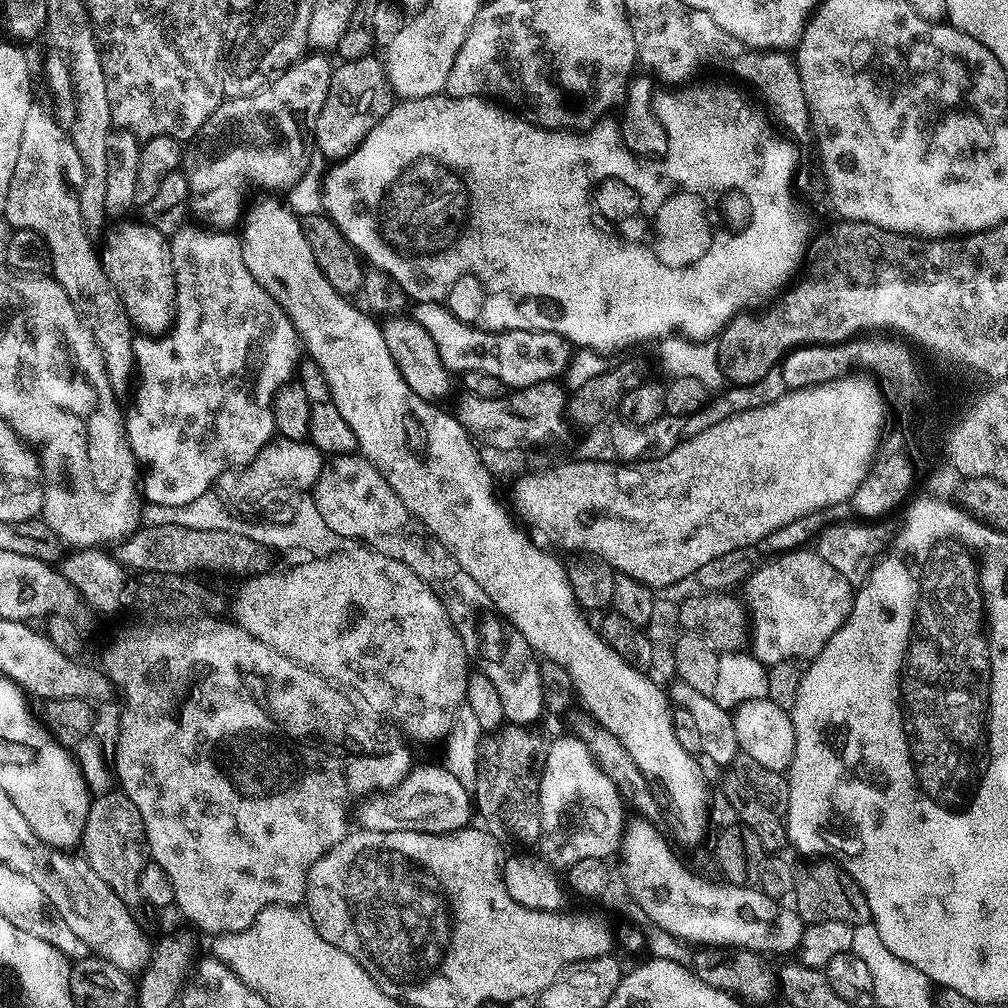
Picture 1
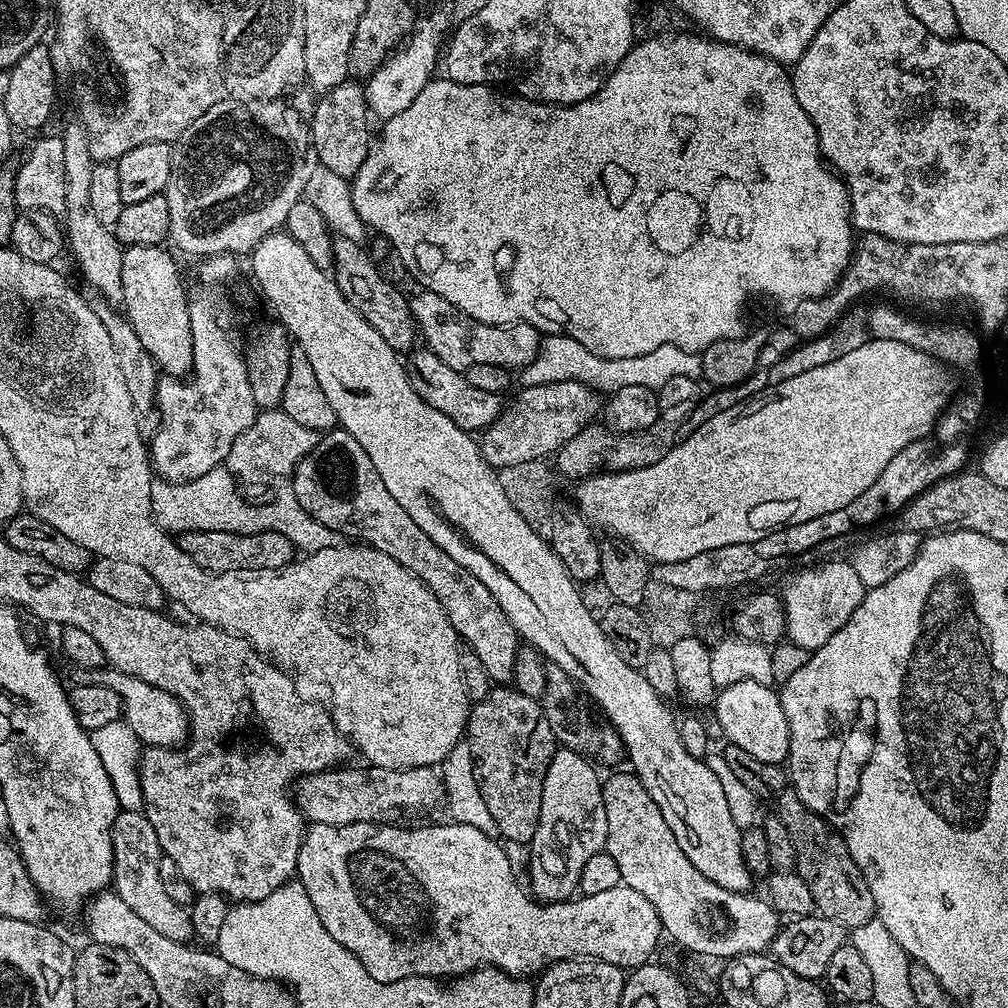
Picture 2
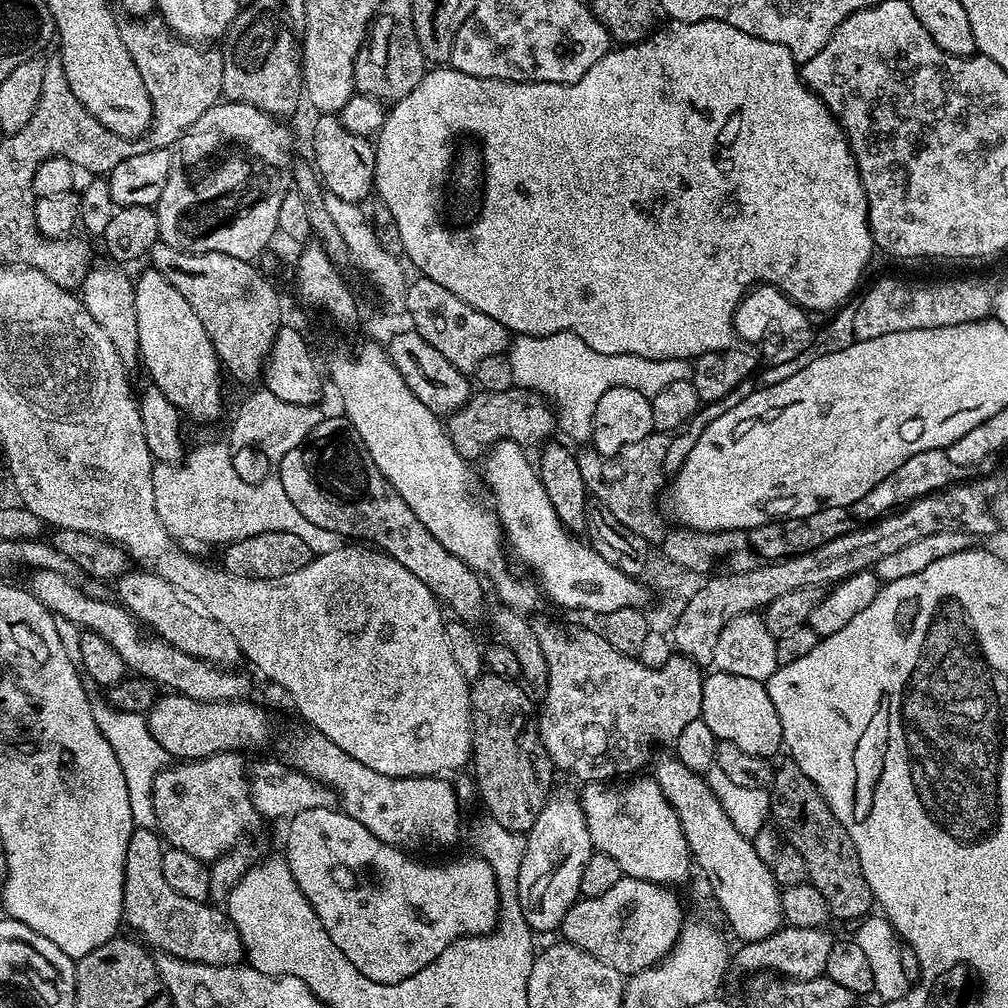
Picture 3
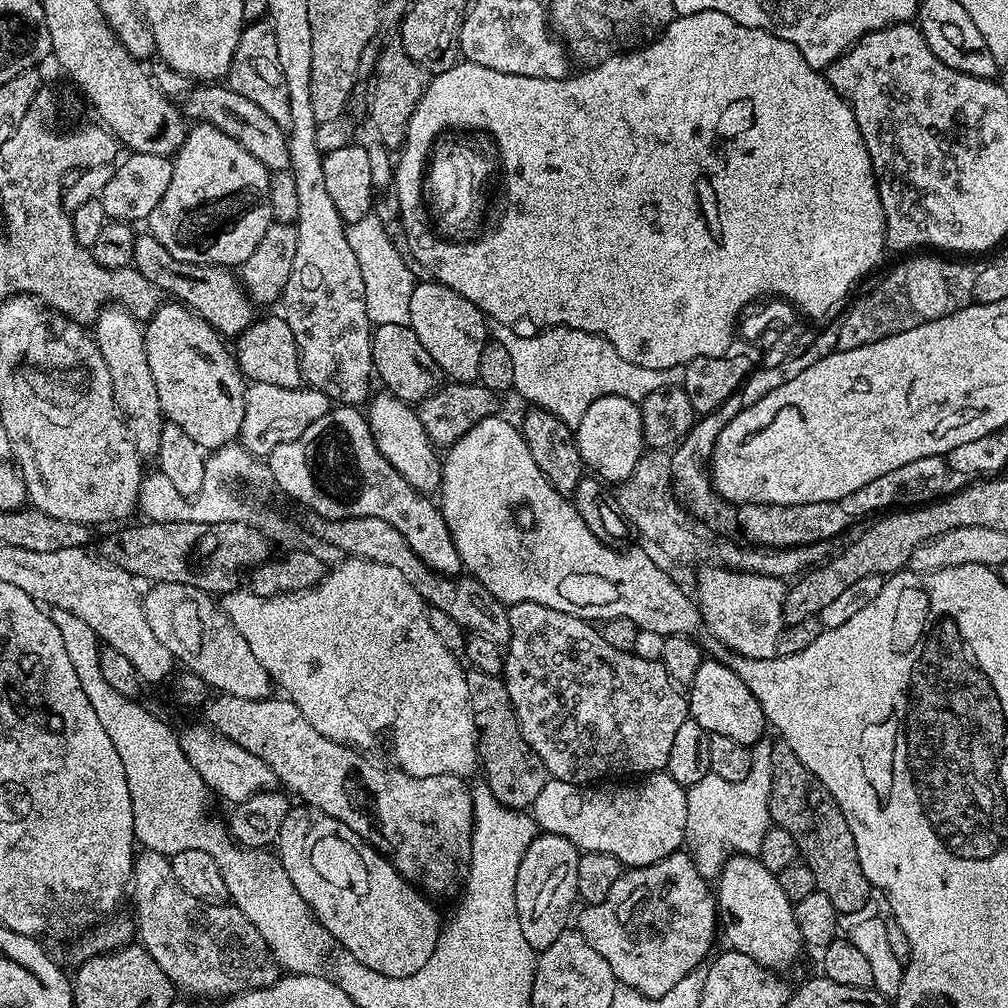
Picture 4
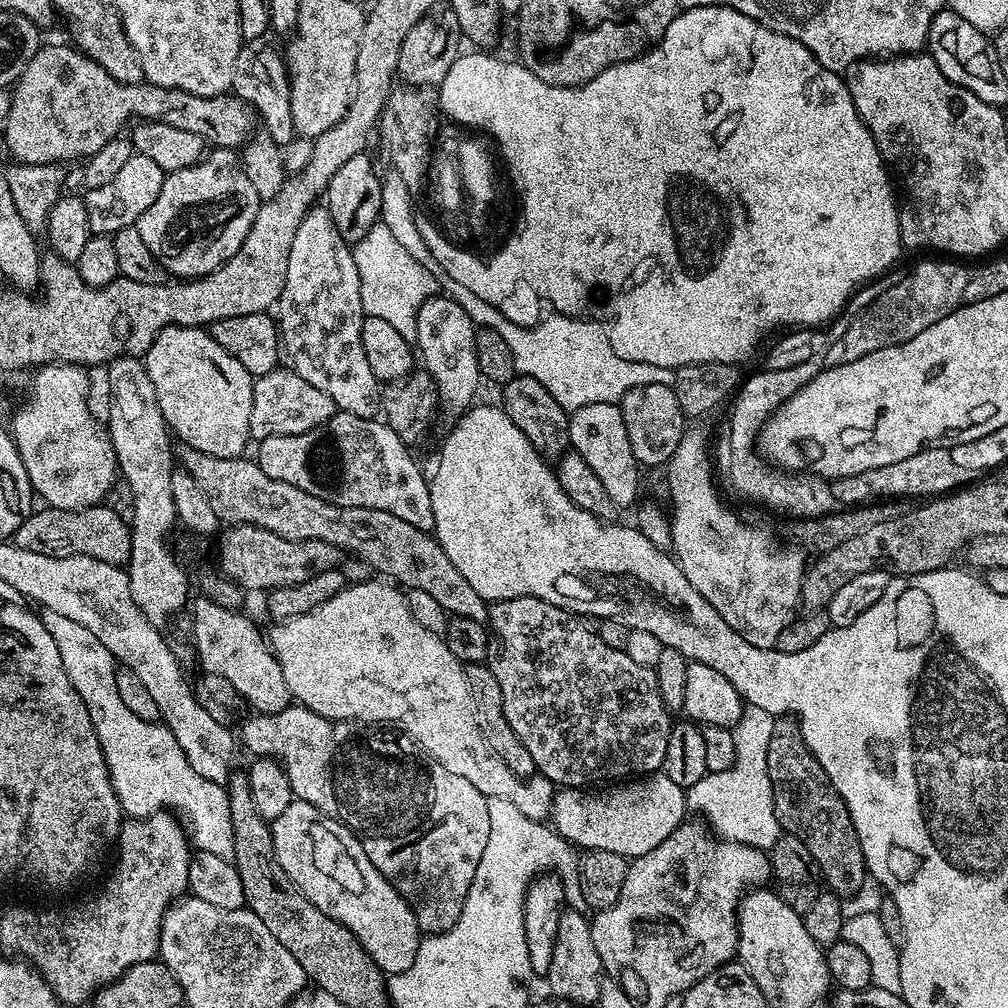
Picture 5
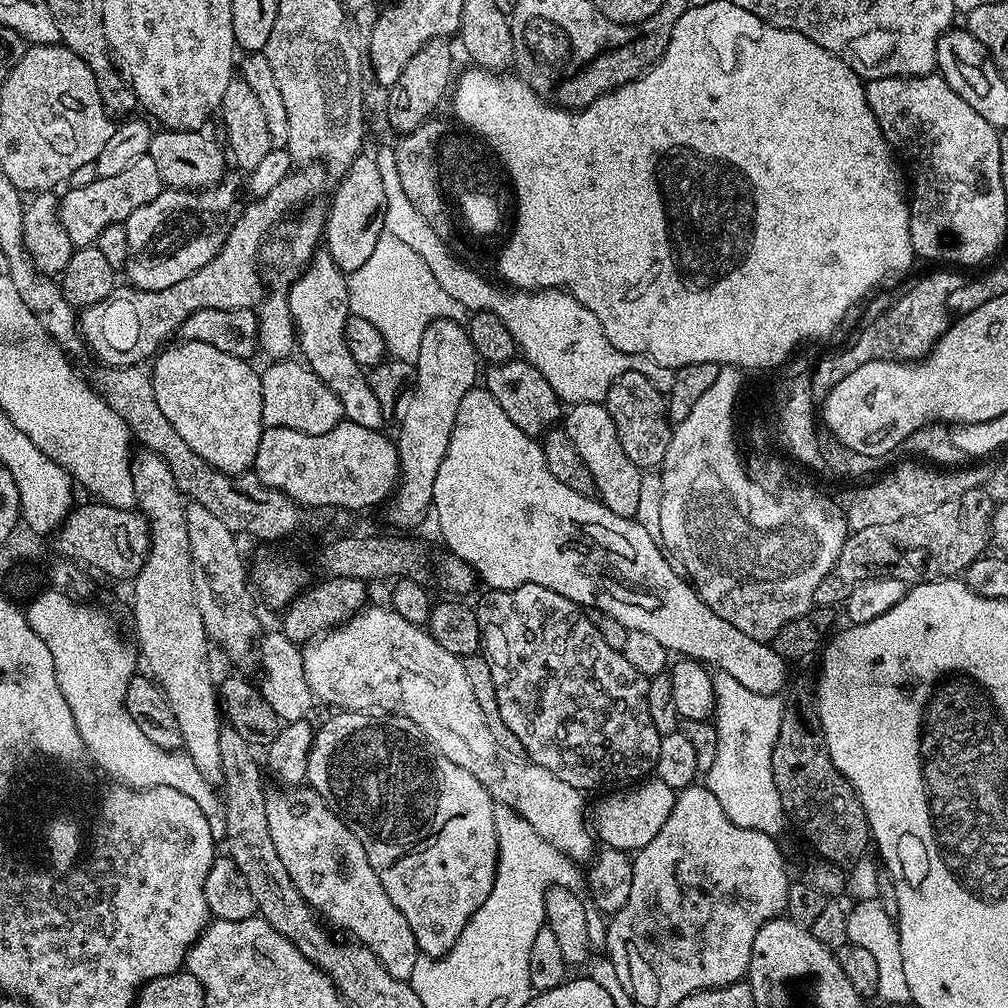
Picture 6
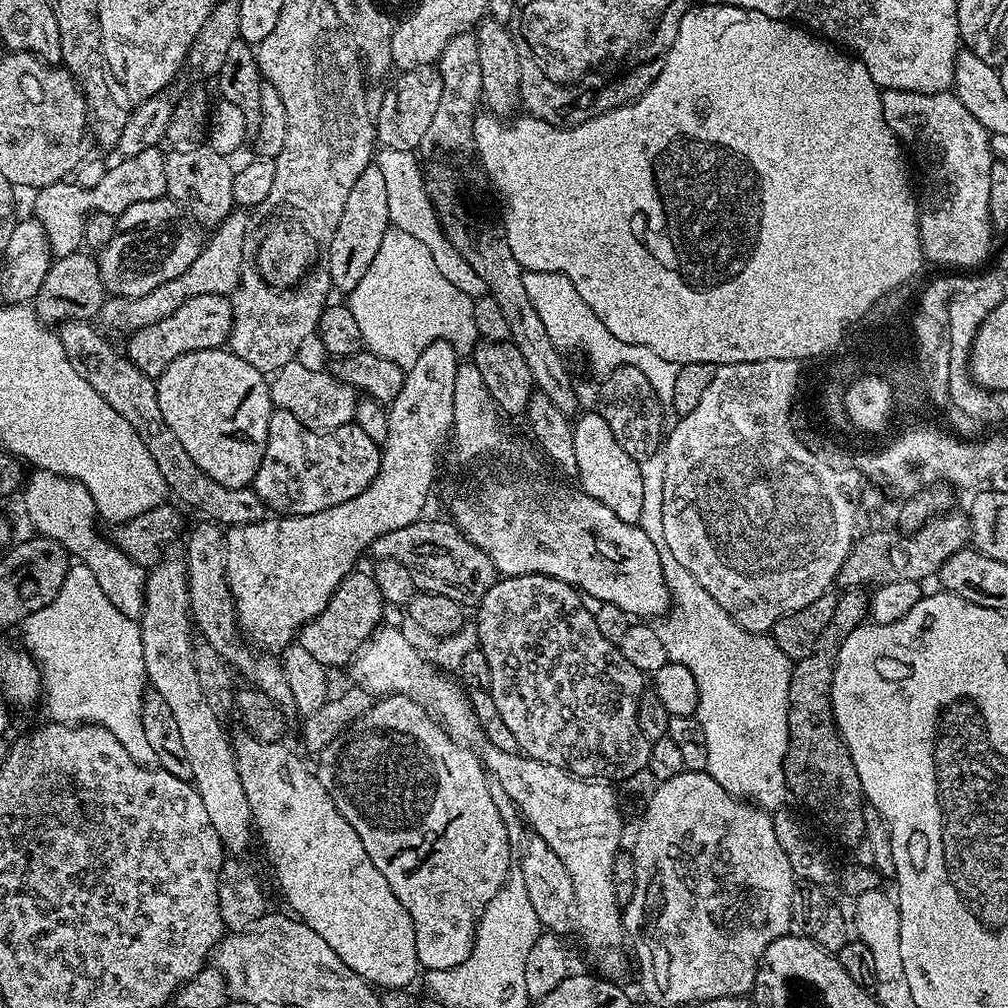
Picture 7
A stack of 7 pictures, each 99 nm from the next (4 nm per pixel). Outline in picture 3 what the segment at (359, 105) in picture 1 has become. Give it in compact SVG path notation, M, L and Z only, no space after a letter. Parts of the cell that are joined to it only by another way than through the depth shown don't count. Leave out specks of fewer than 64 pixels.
M324 114L312 128L312 155L315 169L323 187L342 202L360 204L374 192L376 183L376 149L371 139L350 134L339 118Z

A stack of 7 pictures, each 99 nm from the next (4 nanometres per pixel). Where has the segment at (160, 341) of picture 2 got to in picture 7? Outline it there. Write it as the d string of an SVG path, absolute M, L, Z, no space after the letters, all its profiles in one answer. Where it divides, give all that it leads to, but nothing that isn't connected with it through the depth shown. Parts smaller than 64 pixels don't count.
M198 350L170 361L156 380L156 393L166 426L178 434L186 454L214 482L246 488L255 481L274 411L265 373L254 370L250 362L242 362L230 350Z

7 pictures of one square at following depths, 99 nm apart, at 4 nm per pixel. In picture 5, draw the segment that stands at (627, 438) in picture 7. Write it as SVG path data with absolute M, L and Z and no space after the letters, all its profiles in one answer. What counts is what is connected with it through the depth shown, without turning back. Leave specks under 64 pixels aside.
M661 384L634 386L621 397L619 406L622 422L626 422L626 438L630 438L630 450L634 450L636 461L645 469L667 465L686 431L686 417L675 387L667 388Z

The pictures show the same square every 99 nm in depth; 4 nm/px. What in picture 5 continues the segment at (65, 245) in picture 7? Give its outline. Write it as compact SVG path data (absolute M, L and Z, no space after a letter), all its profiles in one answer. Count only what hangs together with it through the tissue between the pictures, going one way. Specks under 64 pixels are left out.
M134 154L130 162L126 162L126 166L122 166L122 170L118 170L118 174L114 174L114 178L106 182L106 186L87 189L83 199L89 212L90 232L98 236L112 236L117 234L116 232L123 233L137 224L142 214L146 214L146 210L154 206L158 194L162 194L165 175L162 166L158 166L158 162Z

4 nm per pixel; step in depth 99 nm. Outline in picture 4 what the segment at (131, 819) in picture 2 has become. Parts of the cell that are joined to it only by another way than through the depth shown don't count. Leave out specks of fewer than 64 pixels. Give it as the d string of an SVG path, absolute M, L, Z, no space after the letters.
M141 851L132 862L132 879L130 881L130 900L136 907L134 928L138 940L150 957L158 962L172 979L181 993L189 992L192 996L220 996L229 998L239 992L247 992L249 988L265 988L278 978L278 965L272 958L262 934L231 903L207 904L198 902L178 882L172 873L172 861L161 852Z

